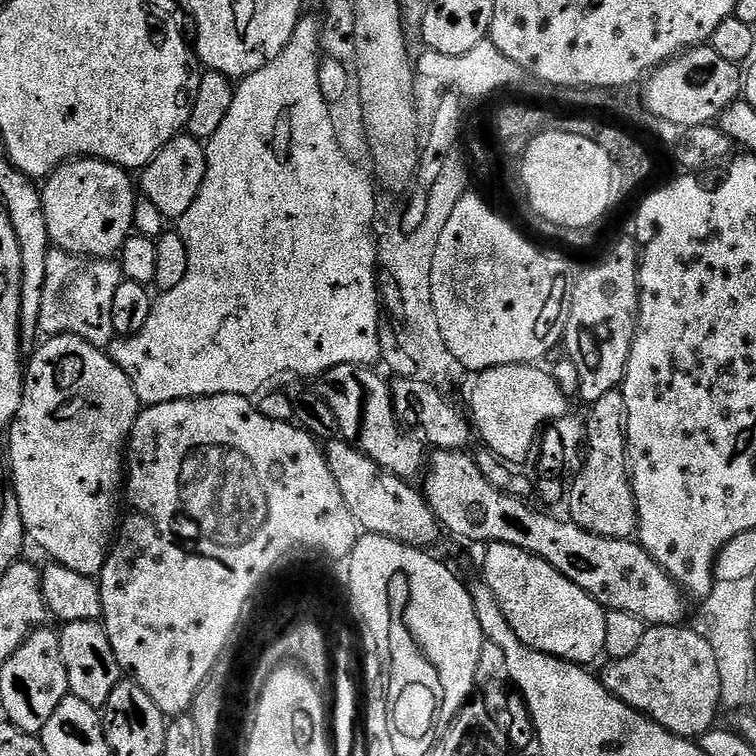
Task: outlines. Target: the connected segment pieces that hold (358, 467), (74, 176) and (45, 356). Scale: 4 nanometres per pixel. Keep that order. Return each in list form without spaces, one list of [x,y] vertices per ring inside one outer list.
[[[343,438],[327,441],[324,456],[330,466],[330,474],[334,474],[334,482],[338,482],[338,490],[342,490],[342,498],[346,498],[346,506],[350,514],[354,514],[357,525],[365,533],[373,536],[385,536],[403,544],[410,544],[418,548],[427,549],[428,544],[435,542],[442,536],[442,529],[436,515],[430,510],[427,500],[419,491],[416,492],[407,484],[407,479],[395,476],[387,468],[373,462],[366,454],[362,454],[349,441]]]
[[[77,158],[68,161],[66,164],[61,164],[51,176],[47,177],[42,184],[42,195],[44,197],[44,209],[46,210],[46,230],[50,230],[50,238],[55,247],[69,252],[72,256],[82,256],[95,258],[97,260],[106,260],[115,257],[119,253],[120,248],[128,241],[128,237],[133,235],[133,224],[136,201],[138,199],[138,188],[132,180],[127,171],[117,166],[117,164],[108,164],[104,160],[97,160],[95,158]]]
[[[69,335],[61,336],[49,336],[37,347],[36,351],[32,353],[31,356],[27,357],[26,360],[26,371],[24,373],[24,393],[22,394],[22,402],[18,406],[18,414],[14,417],[11,422],[11,425],[6,433],[6,439],[8,439],[8,460],[12,463],[12,484],[11,486],[14,489],[14,493],[17,496],[18,506],[21,507],[21,518],[24,523],[25,530],[27,532],[27,539],[29,541],[37,544],[44,552],[49,552],[51,559],[57,564],[66,566],[70,570],[74,570],[78,574],[83,576],[90,576],[93,578],[99,577],[100,571],[104,569],[104,563],[108,561],[109,551],[114,543],[114,537],[118,532],[118,513],[122,508],[122,485],[126,480],[126,449],[128,447],[128,438],[132,435],[132,427],[136,421],[137,416],[140,415],[142,411],[142,405],[138,394],[134,390],[134,386],[130,382],[130,378],[126,378],[126,374],[121,370],[114,361],[112,361],[111,355],[103,348],[95,348],[94,346],[87,344],[82,338]]]

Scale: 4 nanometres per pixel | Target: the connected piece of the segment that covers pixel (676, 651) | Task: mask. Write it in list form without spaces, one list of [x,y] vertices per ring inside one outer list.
[[[674,624],[649,627],[642,646],[630,658],[605,663],[602,679],[610,694],[652,717],[658,726],[676,736],[699,738],[717,727],[716,715],[722,712],[722,683],[707,635],[688,627]]]

